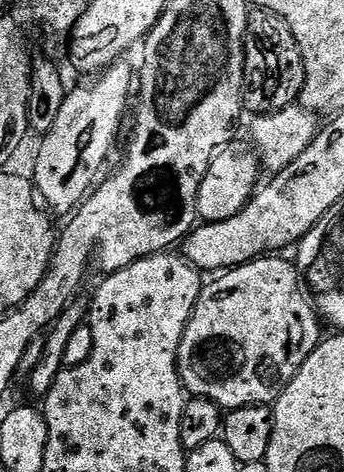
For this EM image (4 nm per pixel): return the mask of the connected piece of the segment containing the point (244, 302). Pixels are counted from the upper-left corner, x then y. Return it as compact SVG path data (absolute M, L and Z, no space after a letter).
M262 257L241 267L230 267L218 274L214 283L202 286L177 354L179 377L190 396L211 401L226 412L272 405L321 342L323 323L307 294L302 272L290 260L289 264L281 258L285 257Z

